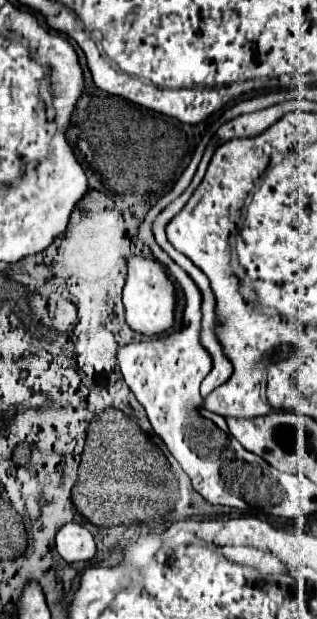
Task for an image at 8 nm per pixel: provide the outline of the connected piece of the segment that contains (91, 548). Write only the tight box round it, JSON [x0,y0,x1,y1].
[56,522,96,562]

